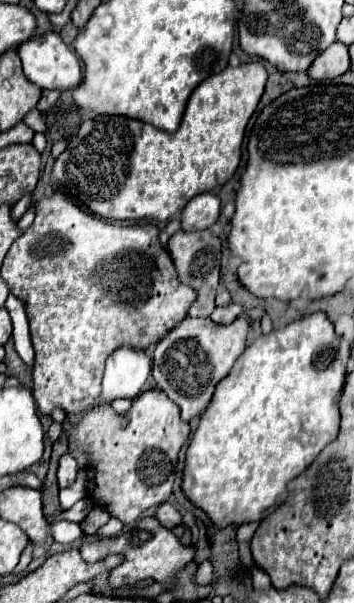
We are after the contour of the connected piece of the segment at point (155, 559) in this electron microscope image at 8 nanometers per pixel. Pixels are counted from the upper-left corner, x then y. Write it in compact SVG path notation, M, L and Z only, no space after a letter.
M140 518L134 526L124 530L122 534L114 538L104 538L104 540L92 540L92 542L82 542L80 554L84 558L94 558L102 560L108 554L124 554L124 564L114 568L110 572L108 582L112 586L124 586L124 584L136 584L140 580L156 580L162 586L170 586L176 582L176 574L182 572L182 568L194 558L194 548L182 546L182 542L176 538L176 534L168 528L164 528L156 518Z

